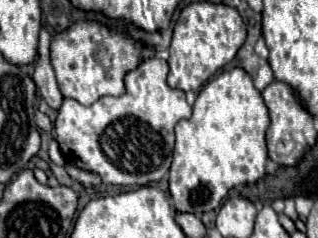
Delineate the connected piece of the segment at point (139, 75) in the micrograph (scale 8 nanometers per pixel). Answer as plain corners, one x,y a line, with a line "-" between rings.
153,56
125,74
125,92
119,98
101,98
91,106
65,98
53,122
65,162
99,174
103,184
147,186
159,182
171,168
173,128
181,118
191,116
185,92
169,88
167,74
167,62

